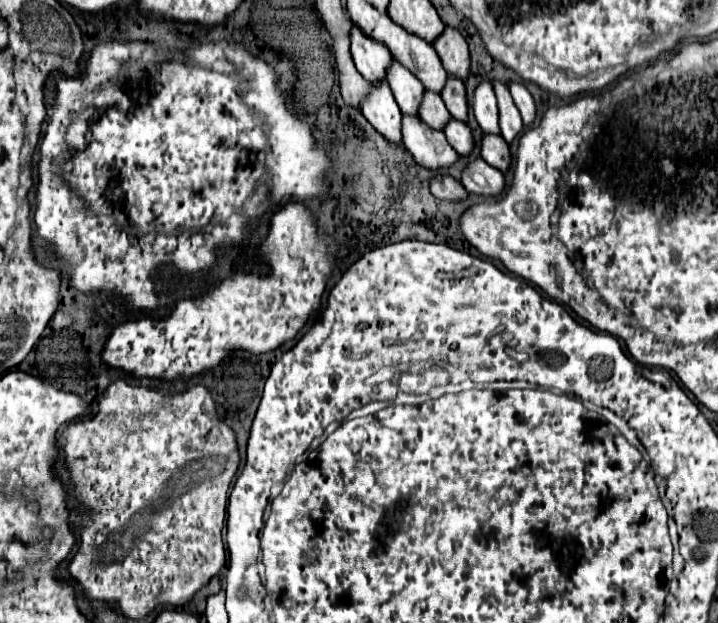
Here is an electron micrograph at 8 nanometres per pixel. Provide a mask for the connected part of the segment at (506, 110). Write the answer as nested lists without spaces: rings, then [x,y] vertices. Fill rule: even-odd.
[[[492,80],[492,86],[494,86],[496,98],[498,98],[498,108],[500,108],[500,130],[502,130],[504,140],[510,144],[522,132],[524,124],[522,124],[516,104],[508,92],[508,86],[500,80]]]

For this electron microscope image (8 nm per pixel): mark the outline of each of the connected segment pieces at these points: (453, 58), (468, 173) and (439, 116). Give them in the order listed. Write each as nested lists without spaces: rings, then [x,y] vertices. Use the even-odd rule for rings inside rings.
[[[446,26],[442,36],[438,36],[438,40],[434,40],[434,48],[450,76],[458,76],[462,80],[468,76],[468,70],[470,70],[468,44],[456,28]]]
[[[476,158],[468,162],[462,170],[460,182],[468,192],[482,196],[498,196],[504,188],[504,174],[498,168],[486,164],[482,158]]]
[[[424,92],[422,104],[418,106],[418,114],[430,128],[436,128],[436,130],[442,130],[444,124],[452,118],[450,112],[446,112],[442,98],[434,92]]]

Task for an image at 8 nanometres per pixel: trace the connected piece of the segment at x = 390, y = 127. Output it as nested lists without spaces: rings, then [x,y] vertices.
[[[384,80],[370,86],[368,94],[362,100],[360,110],[380,134],[384,134],[390,142],[402,144],[402,132],[400,132],[402,114],[390,92],[390,86]]]

